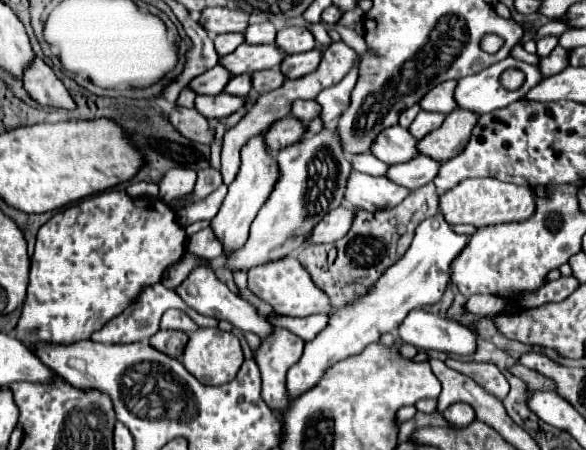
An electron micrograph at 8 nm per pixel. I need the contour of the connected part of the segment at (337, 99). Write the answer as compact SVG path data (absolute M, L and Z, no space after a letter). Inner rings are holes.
M357 65L337 85L327 87L317 95L317 101L323 107L321 119L325 125L335 125L341 113L349 107L349 97L355 87L355 81L357 81Z

